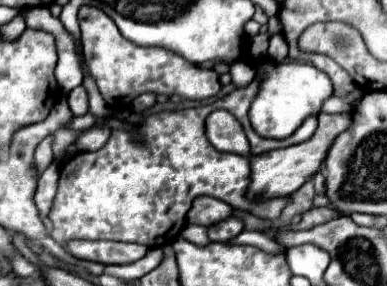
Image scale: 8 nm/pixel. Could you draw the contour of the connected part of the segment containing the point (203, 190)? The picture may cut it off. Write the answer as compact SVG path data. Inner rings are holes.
M258 80L202 108L148 116L138 128L138 132L144 138L142 144L132 144L128 132L116 130L104 148L96 152L78 152L76 156L72 156L64 166L60 166L60 180L48 214L52 226L64 232L64 242L120 240L138 242L144 246L164 246L178 238L178 234L184 228L186 212L190 210L192 200L202 194L224 200L232 208L250 212L258 218L278 218L286 204L286 198L274 198L266 204L248 202L244 198L250 180L248 158L240 154L218 152L208 142L204 132L206 116L222 108L232 112L232 116L242 124L252 154L262 154L274 148L300 144L302 140L314 134L316 116L310 116L288 138L274 140L258 136L248 120L250 100L254 98L256 90Z

